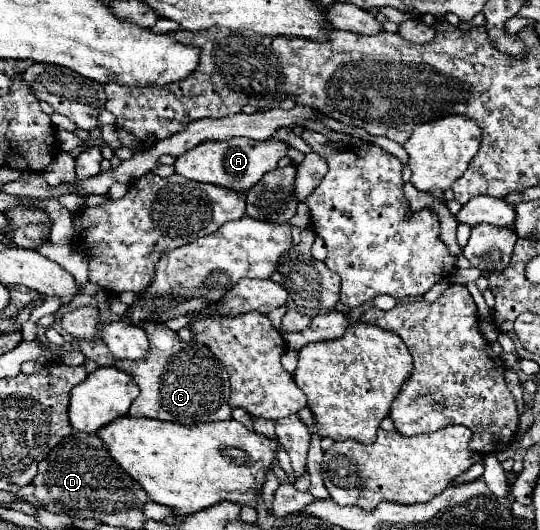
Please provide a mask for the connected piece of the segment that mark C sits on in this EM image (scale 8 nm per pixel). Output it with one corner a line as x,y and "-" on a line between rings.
146,322
144,332
150,342
150,350
142,360
116,360
114,366
134,378
140,388
140,396
132,402
128,416
154,418
176,424
198,424
212,420
232,418
228,394
228,372
224,364
198,342
182,342
176,332
166,324

